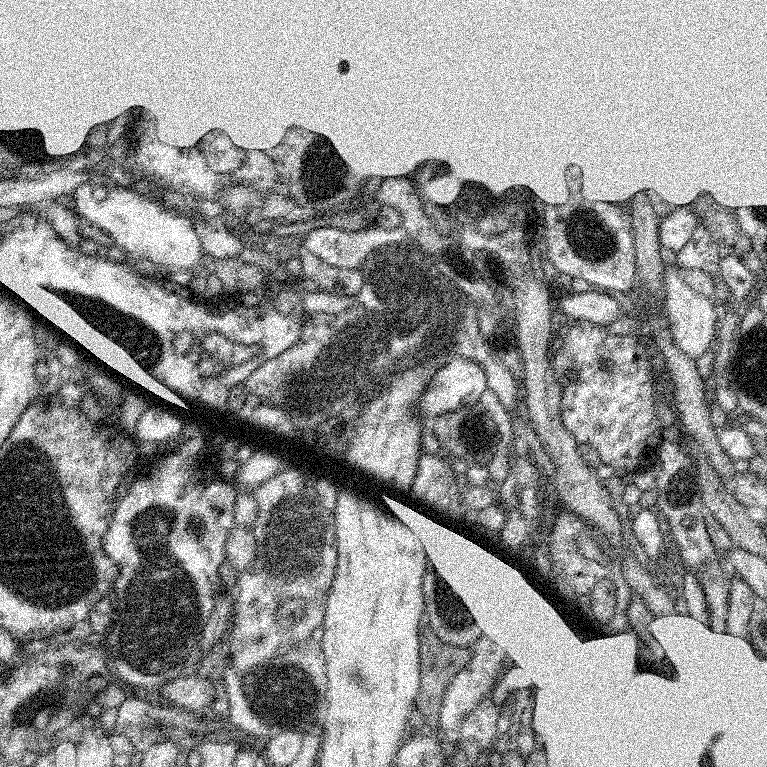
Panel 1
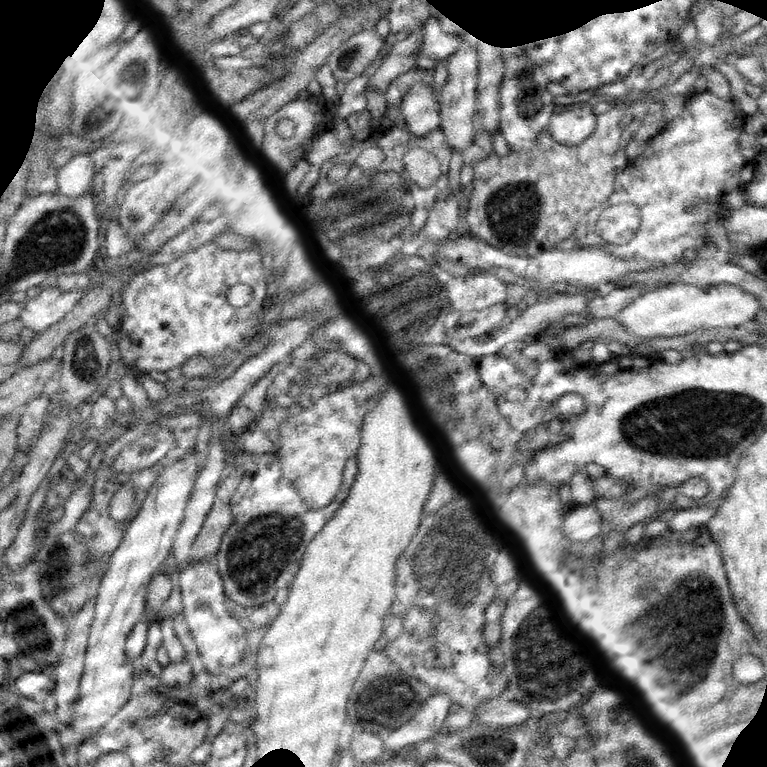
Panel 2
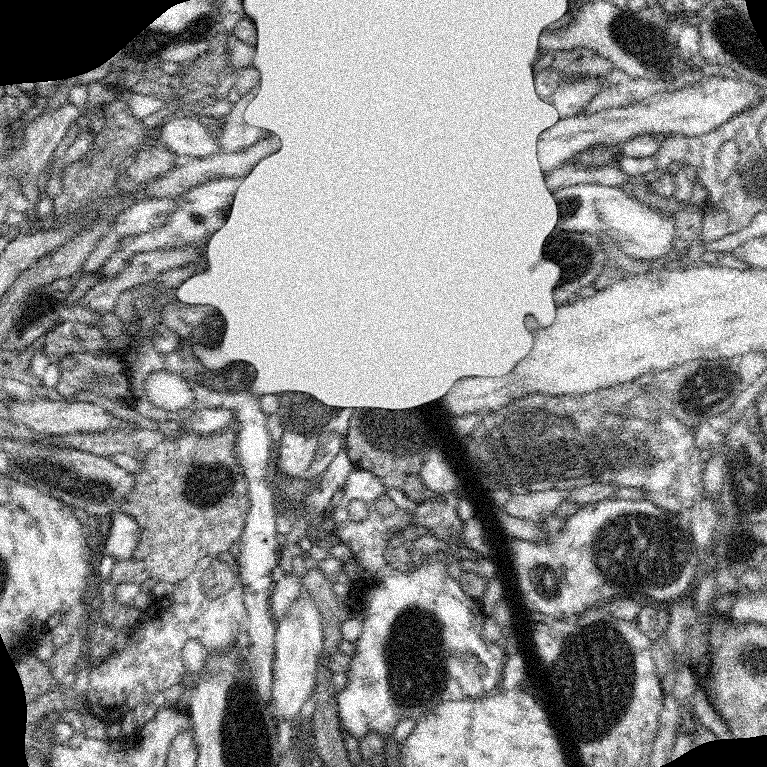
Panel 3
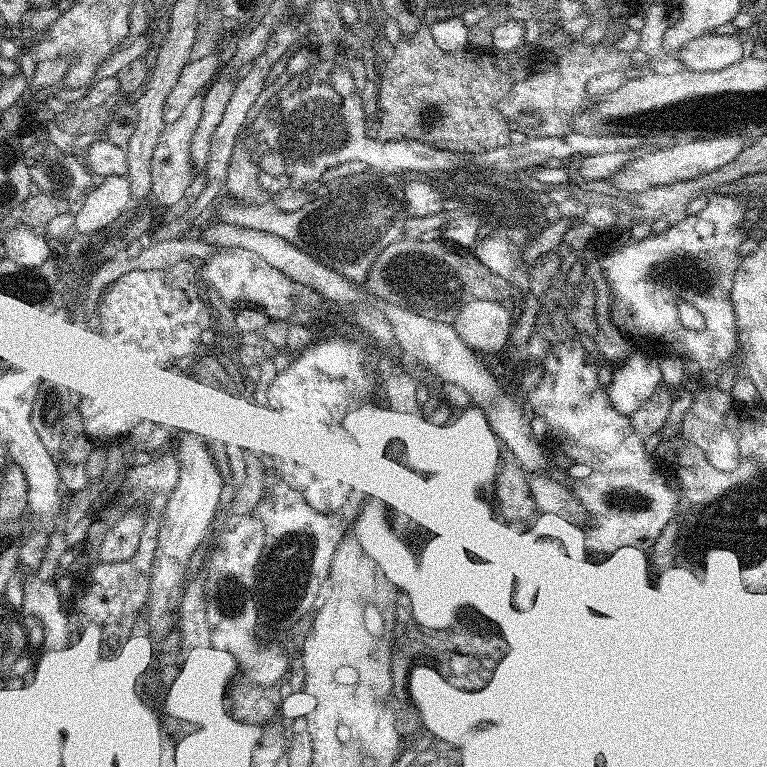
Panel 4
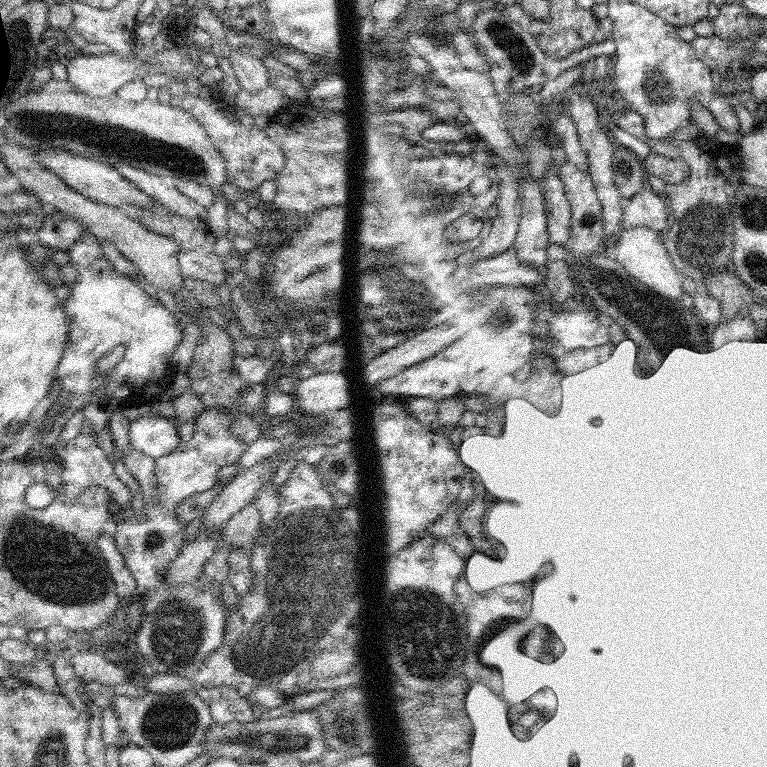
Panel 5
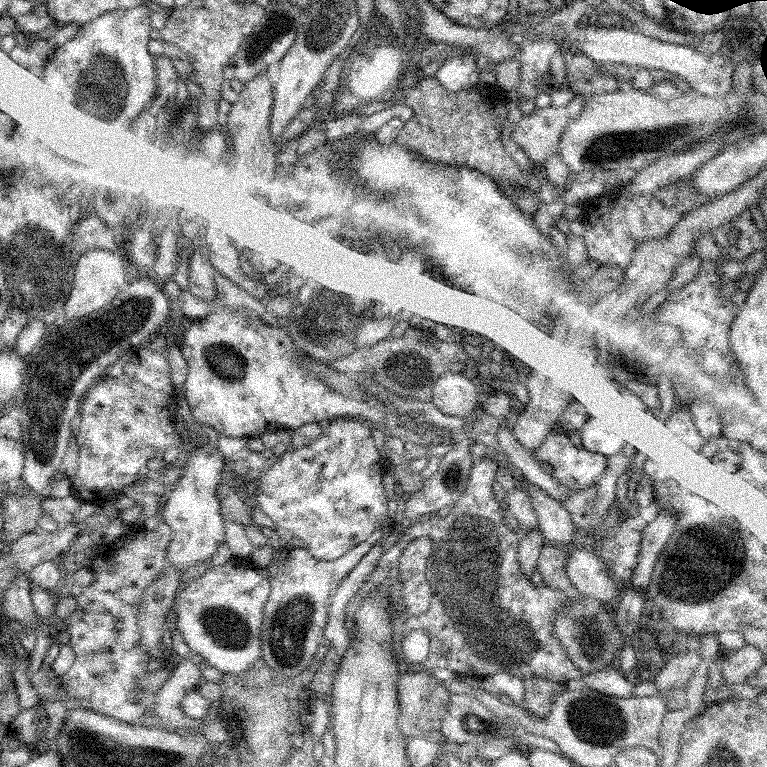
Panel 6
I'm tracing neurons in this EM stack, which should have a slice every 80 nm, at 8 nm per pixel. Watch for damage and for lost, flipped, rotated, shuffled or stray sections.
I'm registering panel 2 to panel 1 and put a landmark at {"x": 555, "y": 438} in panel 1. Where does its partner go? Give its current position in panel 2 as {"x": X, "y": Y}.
{"x": 230, "y": 354}

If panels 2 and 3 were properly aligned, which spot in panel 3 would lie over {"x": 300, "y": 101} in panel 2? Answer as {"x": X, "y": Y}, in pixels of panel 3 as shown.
{"x": 92, "y": 263}

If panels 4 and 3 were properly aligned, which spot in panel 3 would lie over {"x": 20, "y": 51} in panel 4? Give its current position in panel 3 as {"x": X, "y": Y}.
{"x": 28, "y": 88}

